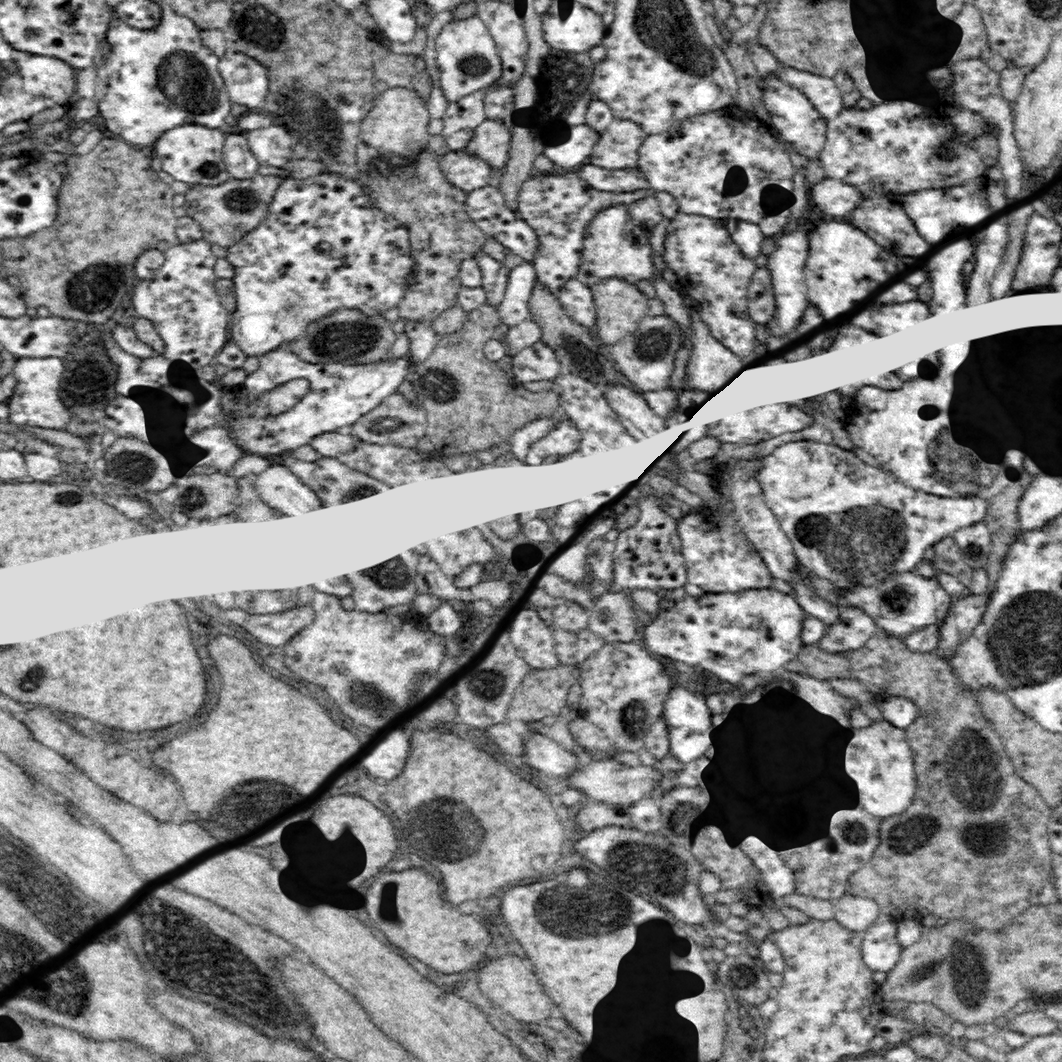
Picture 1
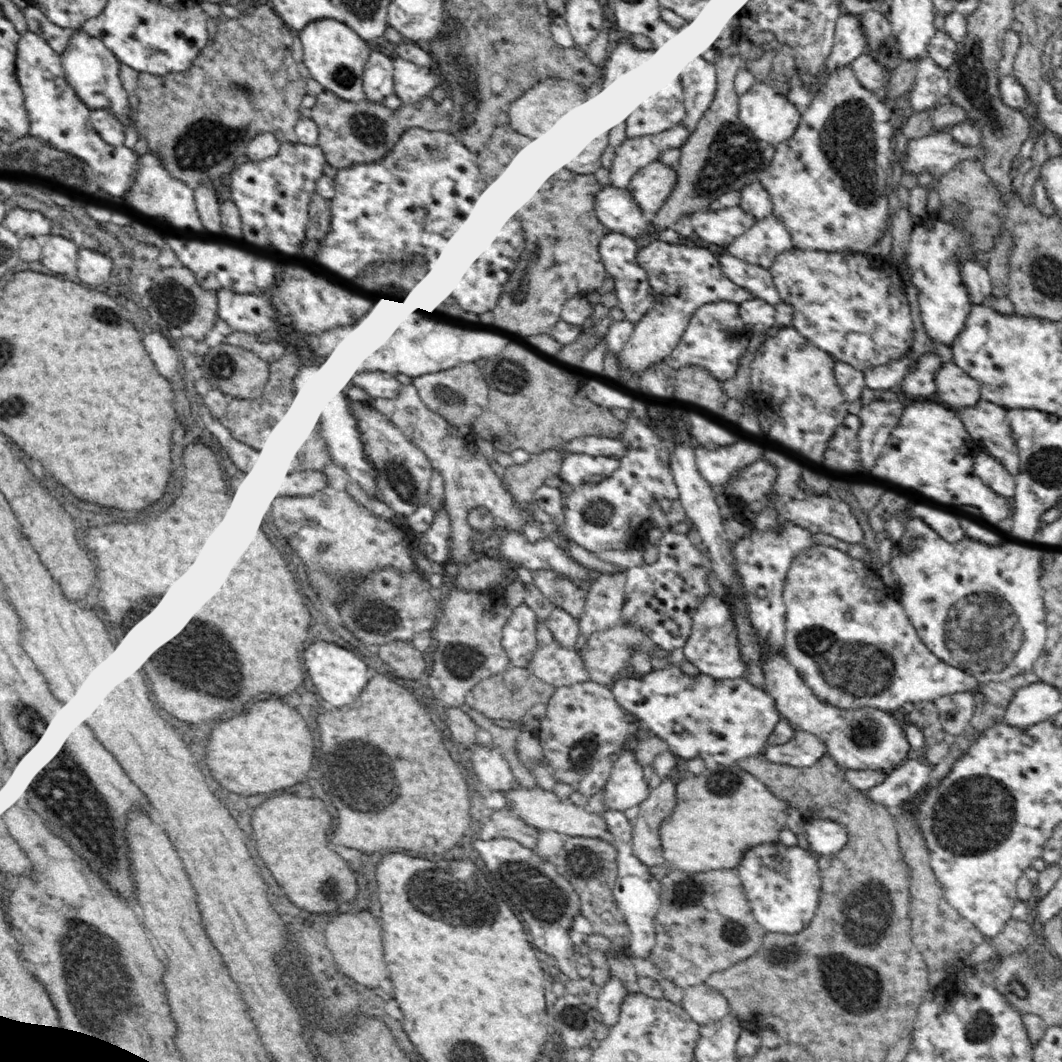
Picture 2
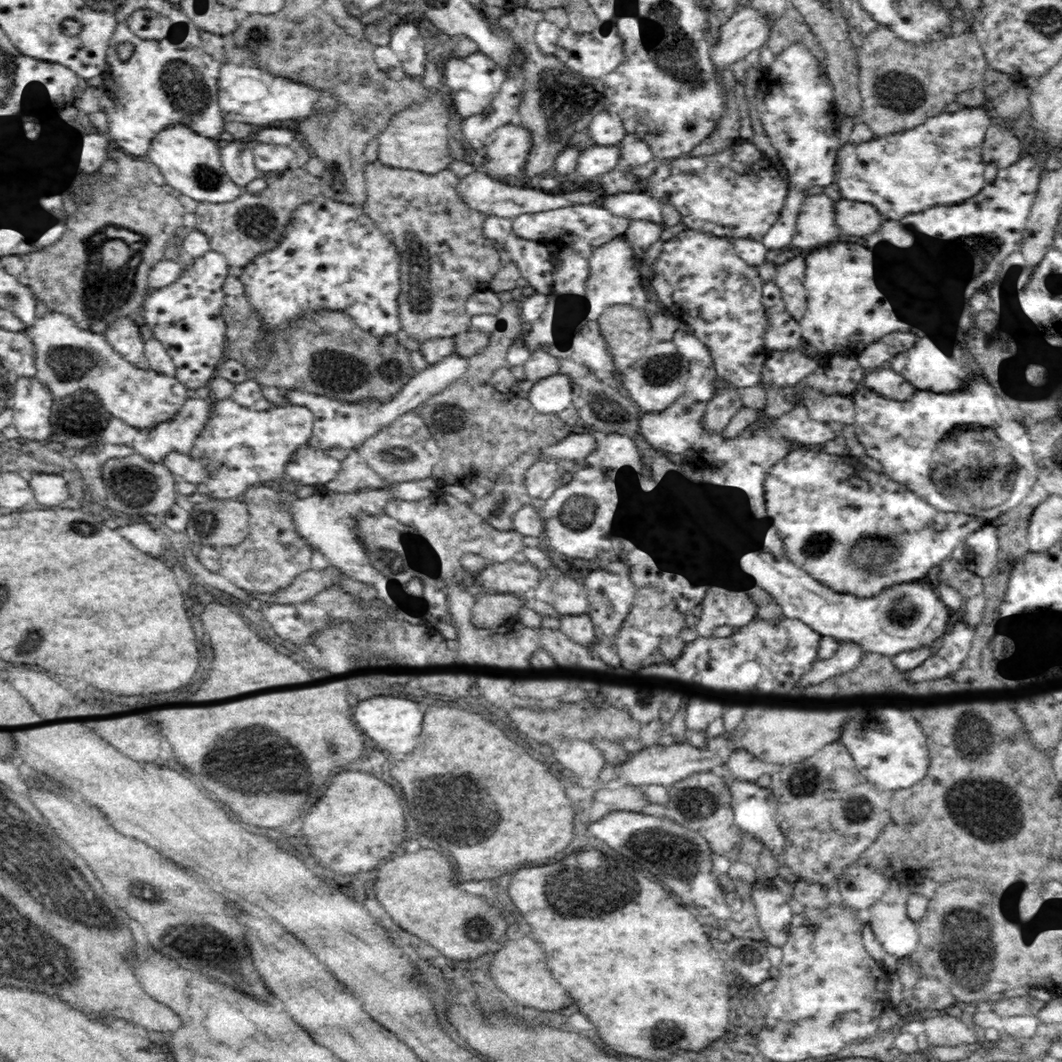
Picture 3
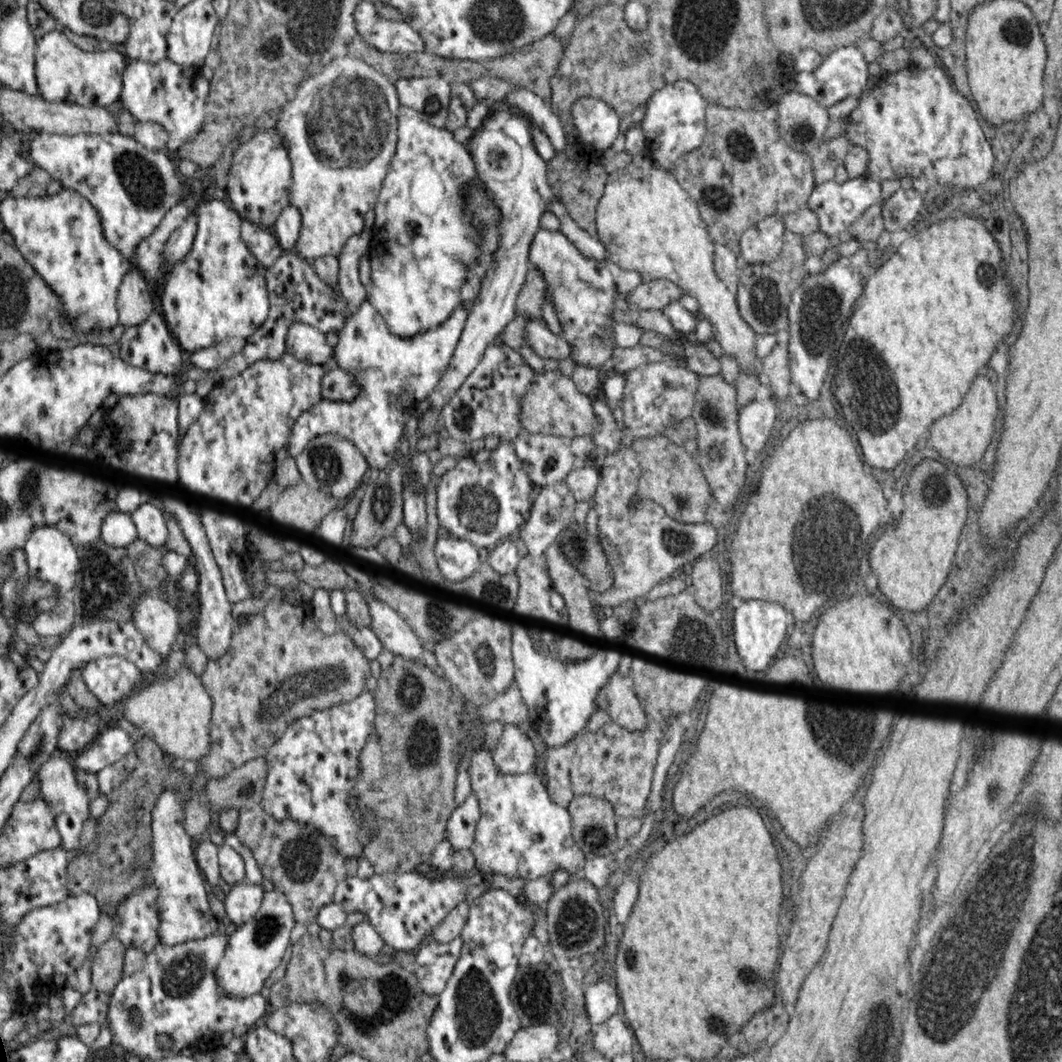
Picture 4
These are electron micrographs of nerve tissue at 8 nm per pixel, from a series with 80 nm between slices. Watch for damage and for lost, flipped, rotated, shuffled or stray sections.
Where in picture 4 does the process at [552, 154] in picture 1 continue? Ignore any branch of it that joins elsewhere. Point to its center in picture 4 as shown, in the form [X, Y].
[150, 524]

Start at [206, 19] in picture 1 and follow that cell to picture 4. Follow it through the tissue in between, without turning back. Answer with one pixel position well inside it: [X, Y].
[106, 971]

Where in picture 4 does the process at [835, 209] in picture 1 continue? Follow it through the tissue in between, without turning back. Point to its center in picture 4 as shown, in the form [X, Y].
[134, 305]

